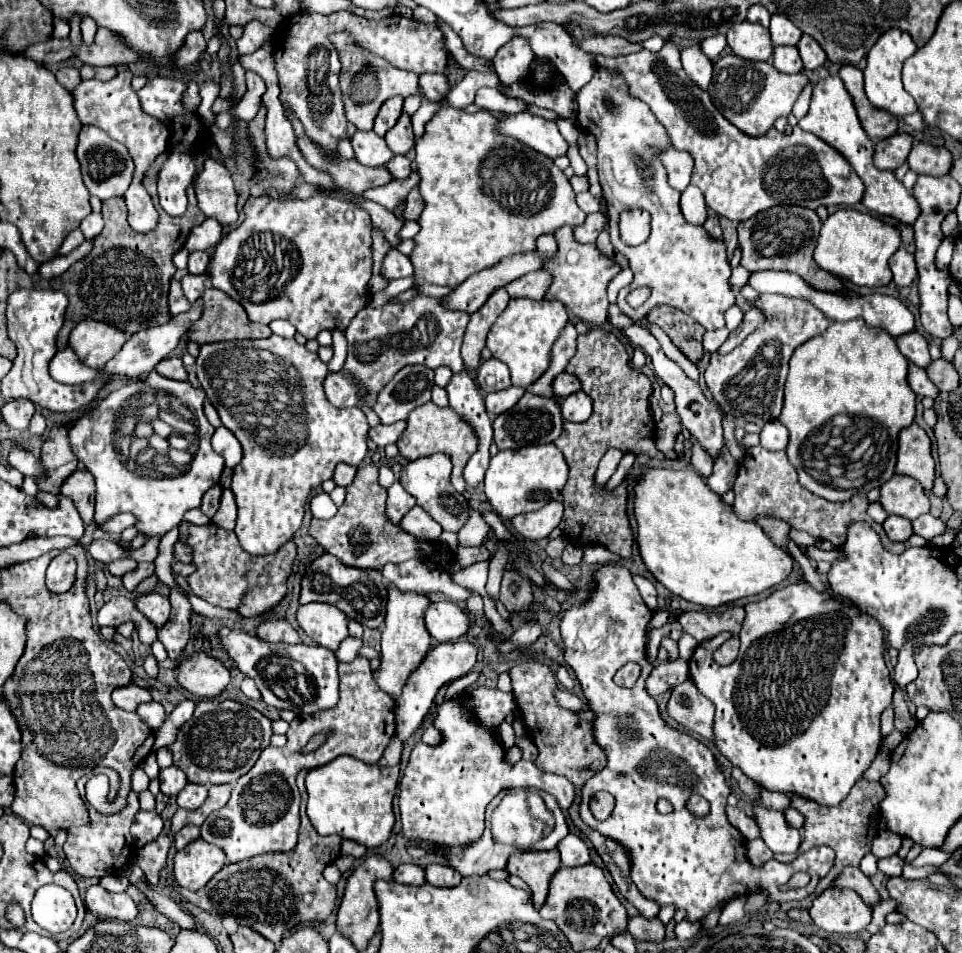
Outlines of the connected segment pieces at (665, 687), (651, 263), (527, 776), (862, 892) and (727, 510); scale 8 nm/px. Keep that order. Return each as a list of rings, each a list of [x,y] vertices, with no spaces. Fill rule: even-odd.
[[[678,657],[678,661],[656,663],[656,667],[652,669],[650,677],[646,679],[646,691],[652,697],[658,697],[658,695],[670,691],[674,685],[680,685],[688,677],[690,677],[688,663],[684,659],[680,659],[680,657]]]
[[[598,67],[594,77],[590,79],[590,83],[576,93],[576,103],[578,103],[578,113],[576,113],[578,125],[586,125],[584,129],[588,133],[592,133],[596,137],[596,143],[598,143],[598,177],[600,177],[602,193],[604,193],[604,199],[606,199],[608,215],[610,215],[610,221],[608,221],[608,225],[610,225],[610,243],[612,243],[612,247],[616,251],[620,251],[622,255],[628,257],[632,273],[634,273],[632,283],[618,293],[618,301],[616,301],[618,307],[634,323],[646,321],[646,315],[652,309],[668,305],[668,307],[674,307],[674,309],[680,309],[680,311],[688,313],[696,323],[700,323],[708,331],[724,327],[724,311],[736,303],[734,293],[732,293],[732,289],[728,285],[730,265],[728,265],[728,257],[726,257],[726,245],[724,245],[724,241],[712,239],[706,233],[704,227],[690,225],[684,219],[684,215],[680,211],[680,203],[678,203],[680,201],[680,191],[676,191],[676,189],[672,189],[668,185],[666,167],[662,167],[662,161],[658,157],[662,151],[670,149],[670,137],[668,137],[666,127],[654,117],[652,109],[644,101],[630,95],[628,85],[626,85],[624,77],[618,71],[608,71],[604,67]],[[626,209],[642,209],[642,211],[650,213],[650,225],[652,225],[650,237],[638,247],[624,245],[620,241],[620,235],[618,235],[618,217]],[[644,285],[652,287],[652,295],[642,307],[632,309],[626,303],[626,295],[632,289],[638,289],[638,287],[644,287]]]
[[[488,687],[470,689],[468,699],[446,701],[438,709],[434,727],[442,731],[444,741],[436,747],[418,743],[400,779],[398,799],[404,837],[408,843],[414,843],[416,839],[426,841],[430,843],[428,853],[434,853],[434,847],[446,849],[476,841],[484,831],[484,813],[488,803],[508,787],[536,787],[548,791],[558,799],[562,811],[574,803],[574,783],[564,775],[540,771],[532,761],[524,759],[516,765],[506,763],[504,749],[494,731],[496,725],[500,725],[514,709],[512,693]]]
[[[846,867],[832,883],[832,887],[848,887],[854,889],[868,905],[874,905],[874,901],[880,899],[880,895],[876,893],[872,881],[856,867]]]
[[[650,469],[642,475],[634,491],[634,515],[638,521],[638,545],[642,559],[648,571],[676,597],[714,609],[742,597],[758,595],[782,583],[792,573],[792,557],[776,545],[758,523],[740,519],[732,505],[724,503],[722,497],[716,495],[694,469]]]

